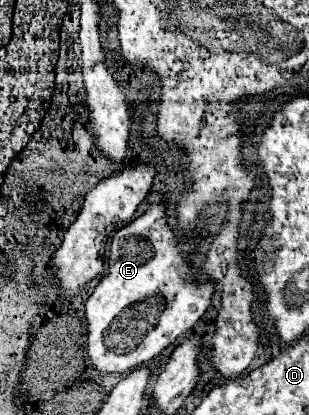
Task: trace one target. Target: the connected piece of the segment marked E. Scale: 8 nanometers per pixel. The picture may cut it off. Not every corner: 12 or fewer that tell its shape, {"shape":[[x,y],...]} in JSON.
{"shape":[[164,204],[122,226],[86,302],[88,358],[124,374],[204,316]]}

